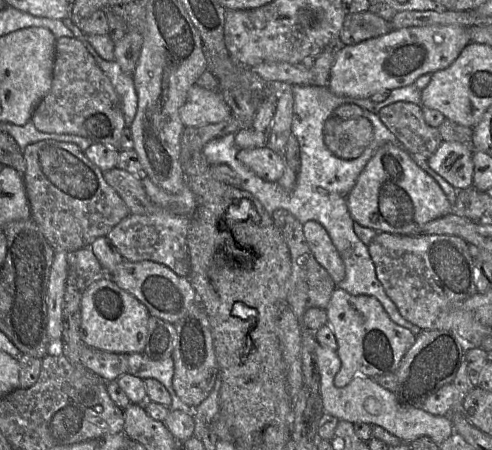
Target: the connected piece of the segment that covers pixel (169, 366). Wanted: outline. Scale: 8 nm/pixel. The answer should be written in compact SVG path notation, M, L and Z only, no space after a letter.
M145 353L129 354L128 374L142 380L154 379L162 383L169 392L172 402L171 410L183 411L193 416L195 408L183 403L173 388L174 360L152 360Z

